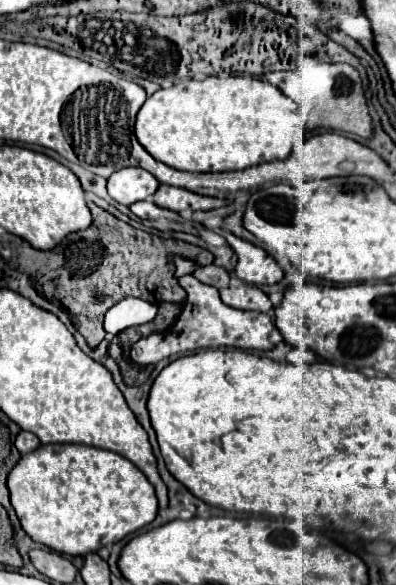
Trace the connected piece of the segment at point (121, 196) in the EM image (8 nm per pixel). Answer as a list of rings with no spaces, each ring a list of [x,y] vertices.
[[[122,168],[108,178],[108,194],[124,206],[152,198],[158,186],[160,182],[142,168]]]

